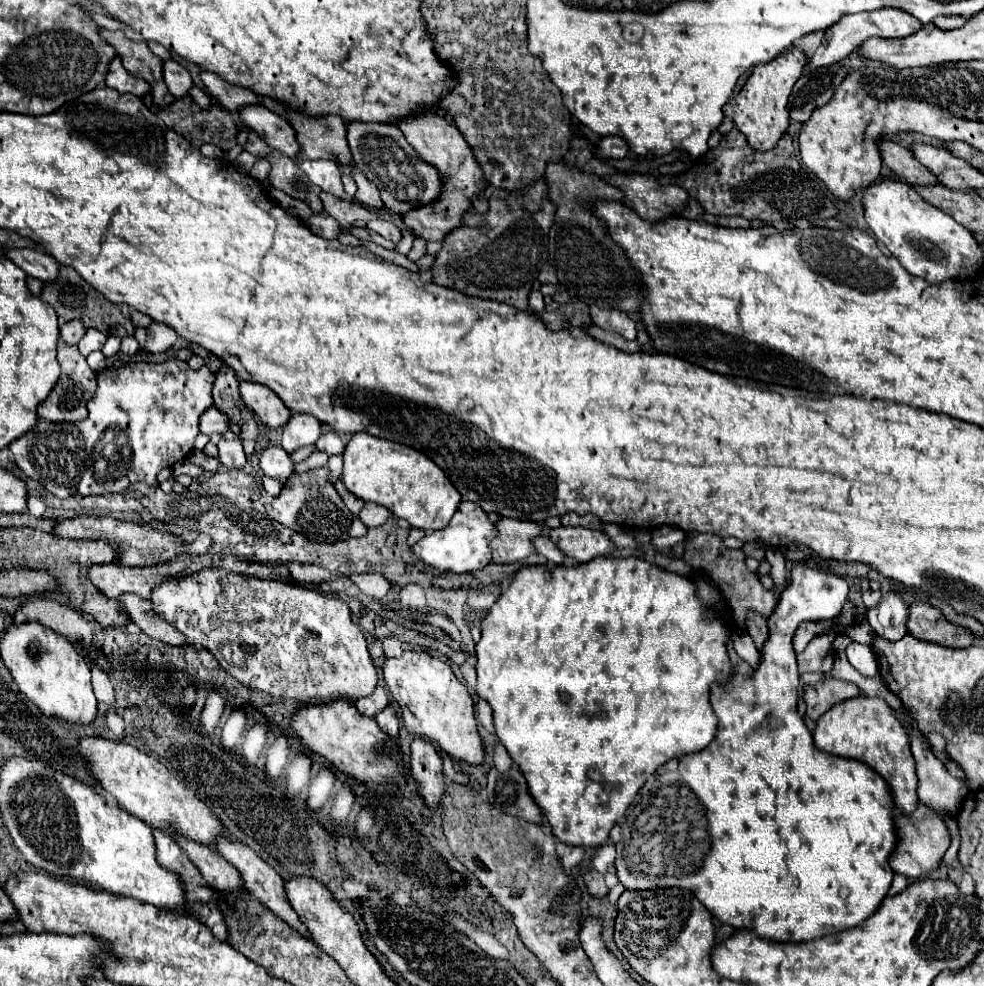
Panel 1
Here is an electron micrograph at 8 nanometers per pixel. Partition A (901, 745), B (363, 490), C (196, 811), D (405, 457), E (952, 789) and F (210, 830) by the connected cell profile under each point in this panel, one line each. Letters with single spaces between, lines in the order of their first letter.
A
B D
C F
E

